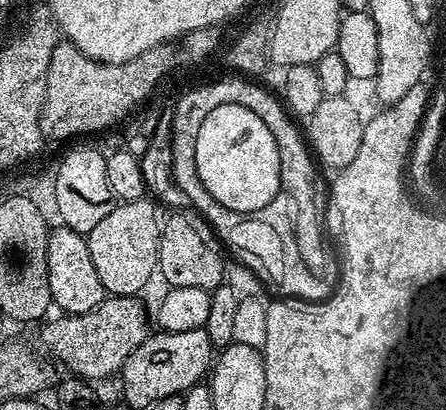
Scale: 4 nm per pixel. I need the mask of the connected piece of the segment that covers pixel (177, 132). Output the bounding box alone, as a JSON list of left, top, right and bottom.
[169,75,294,211]

